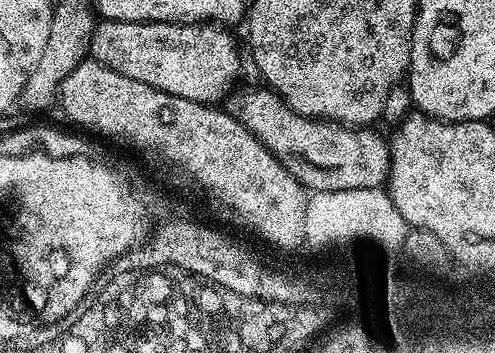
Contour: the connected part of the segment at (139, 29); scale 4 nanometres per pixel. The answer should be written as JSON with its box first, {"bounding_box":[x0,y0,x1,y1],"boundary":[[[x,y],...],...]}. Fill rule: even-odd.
{"bounding_box":[87,20,241,105],"boundary":[[[101,20],[92,25],[87,45],[92,59],[160,92],[196,104],[220,105],[241,72],[241,56],[228,27],[216,22],[178,24],[158,20]]]}

